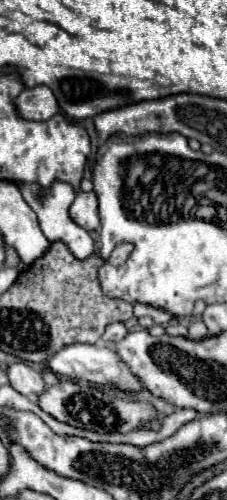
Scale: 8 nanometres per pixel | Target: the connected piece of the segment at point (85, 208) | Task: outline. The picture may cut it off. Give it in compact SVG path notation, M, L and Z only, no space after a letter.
M78 192L72 206L70 206L72 220L82 226L84 230L98 230L100 216L98 216L98 198L94 192Z

